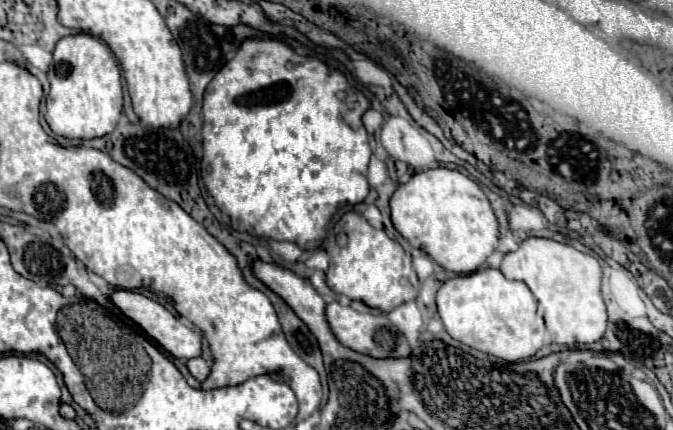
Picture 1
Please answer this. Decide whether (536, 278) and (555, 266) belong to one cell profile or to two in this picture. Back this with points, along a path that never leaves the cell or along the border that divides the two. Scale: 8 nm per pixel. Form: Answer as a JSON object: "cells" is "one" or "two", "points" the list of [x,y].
{"cells":"one","points":[[545,276]]}

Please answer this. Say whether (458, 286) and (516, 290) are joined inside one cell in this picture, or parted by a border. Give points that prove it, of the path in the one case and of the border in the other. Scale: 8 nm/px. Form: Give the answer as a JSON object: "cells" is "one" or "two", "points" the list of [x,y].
{"cells":"one","points":[[487,290]]}

